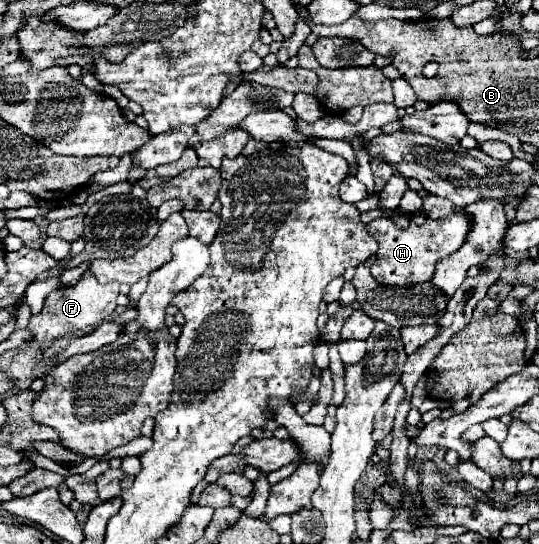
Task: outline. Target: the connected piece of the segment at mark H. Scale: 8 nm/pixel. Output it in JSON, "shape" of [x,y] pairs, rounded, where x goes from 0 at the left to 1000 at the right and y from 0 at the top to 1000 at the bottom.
{"shape":[[[842,384],[824,403],[790,403],[783,414],[761,410],[753,421],[742,421],[724,399],[679,410],[679,425],[701,443],[698,480],[686,491],[690,509],[701,520],[724,528],[768,528],[798,517],[805,509],[805,487],[842,469],[861,450],[872,417],[876,417],[876,399],[850,384]]]}

